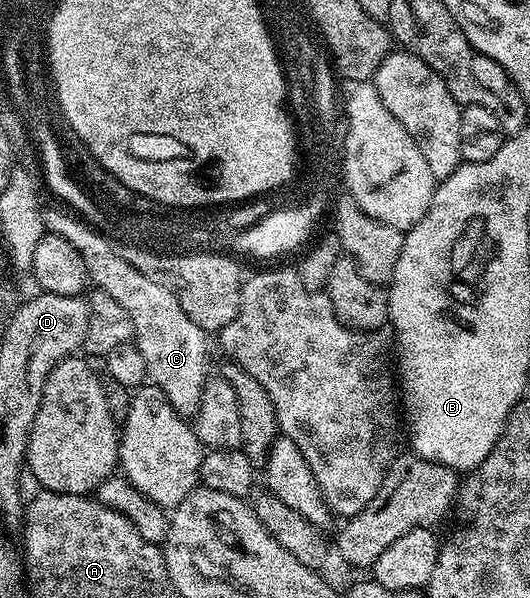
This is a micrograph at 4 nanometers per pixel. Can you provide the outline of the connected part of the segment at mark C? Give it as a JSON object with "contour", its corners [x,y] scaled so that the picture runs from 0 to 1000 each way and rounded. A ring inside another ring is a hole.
{"contour":[[[92,346],[92,360],[81,360],[81,366],[92,366],[100,390],[125,400],[153,425],[153,433],[160,433],[170,475],[198,487],[198,493],[213,493],[213,500],[236,513],[255,555],[251,575],[274,600],[283,642],[311,654],[311,667],[326,674],[326,687],[334,687],[334,694],[368,699],[379,681],[379,654],[387,654],[387,640],[400,622],[398,584],[391,579],[392,552],[372,547],[372,540],[349,527],[338,495],[321,475],[283,457],[268,457],[251,446],[251,440],[236,440],[196,391],[164,370],[126,356],[117,356],[111,346]]]}

